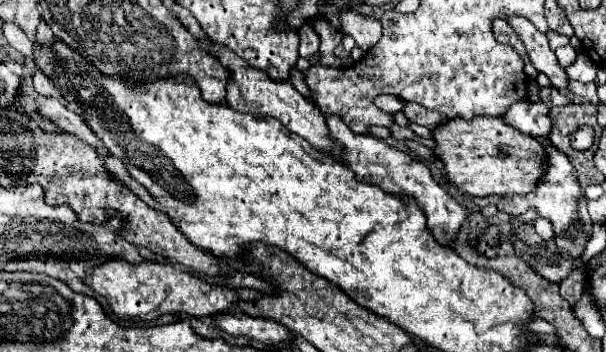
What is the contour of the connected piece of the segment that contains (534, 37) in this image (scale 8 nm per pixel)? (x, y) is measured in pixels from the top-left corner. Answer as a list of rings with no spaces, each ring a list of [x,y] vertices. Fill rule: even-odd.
[[[512,17],[508,19],[508,23],[512,23],[512,27],[516,27],[520,39],[526,45],[528,57],[532,61],[532,65],[546,73],[548,79],[552,81],[552,85],[558,91],[564,91],[564,87],[568,87],[568,75],[564,71],[564,67],[558,63],[554,51],[548,45],[548,37],[544,33],[540,33],[528,19],[524,17]]]

